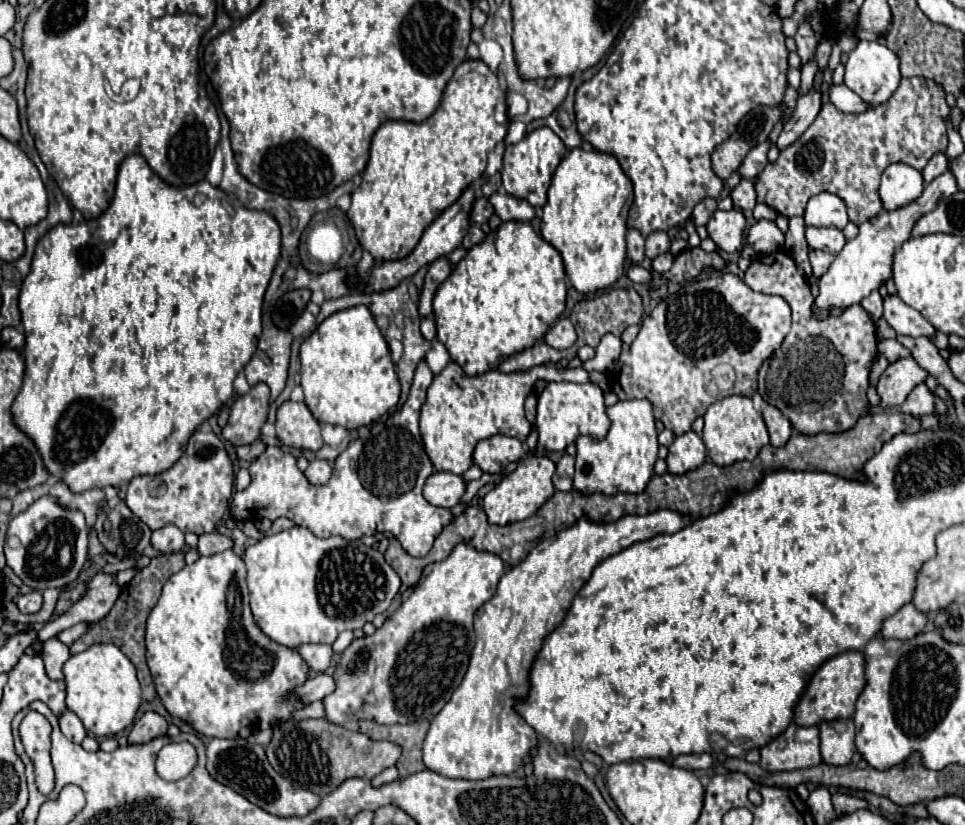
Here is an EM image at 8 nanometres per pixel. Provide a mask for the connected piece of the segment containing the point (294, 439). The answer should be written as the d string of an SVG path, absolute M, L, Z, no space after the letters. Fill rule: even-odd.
M284 402L280 408L278 408L278 414L276 414L276 434L278 434L278 440L284 444L284 446L292 446L292 448L306 448L310 452L318 452L324 442L322 442L322 436L320 436L322 428L320 424L316 422L316 418L310 414L310 410L306 408L304 402Z

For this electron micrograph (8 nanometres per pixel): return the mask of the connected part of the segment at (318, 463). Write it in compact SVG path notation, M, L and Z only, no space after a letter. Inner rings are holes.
M312 460L306 468L306 478L310 484L314 486L320 486L320 484L326 484L330 480L330 474L332 474L332 466L330 462L326 460Z

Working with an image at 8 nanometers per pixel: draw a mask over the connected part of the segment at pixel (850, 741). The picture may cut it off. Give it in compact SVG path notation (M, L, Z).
M834 720L820 724L820 748L826 764L844 766L856 754L854 746L854 722Z

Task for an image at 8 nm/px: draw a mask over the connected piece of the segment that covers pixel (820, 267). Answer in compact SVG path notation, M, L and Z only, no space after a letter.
M810 250L810 264L812 264L812 272L816 278L820 278L828 266L832 264L834 256L830 252L822 252L822 250Z

